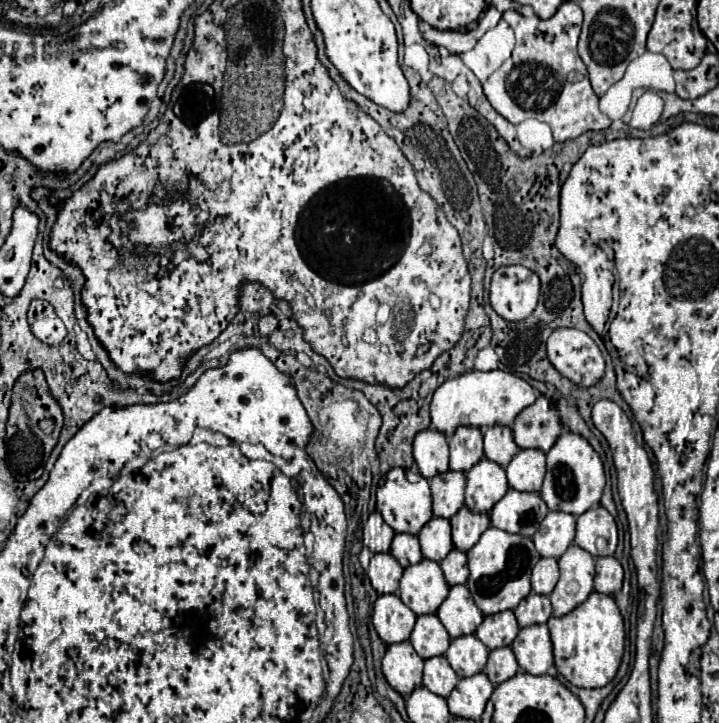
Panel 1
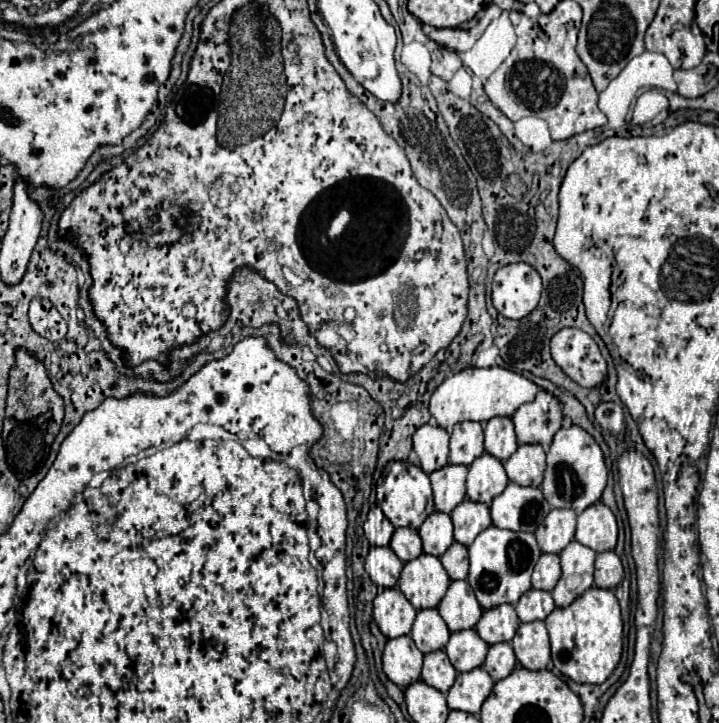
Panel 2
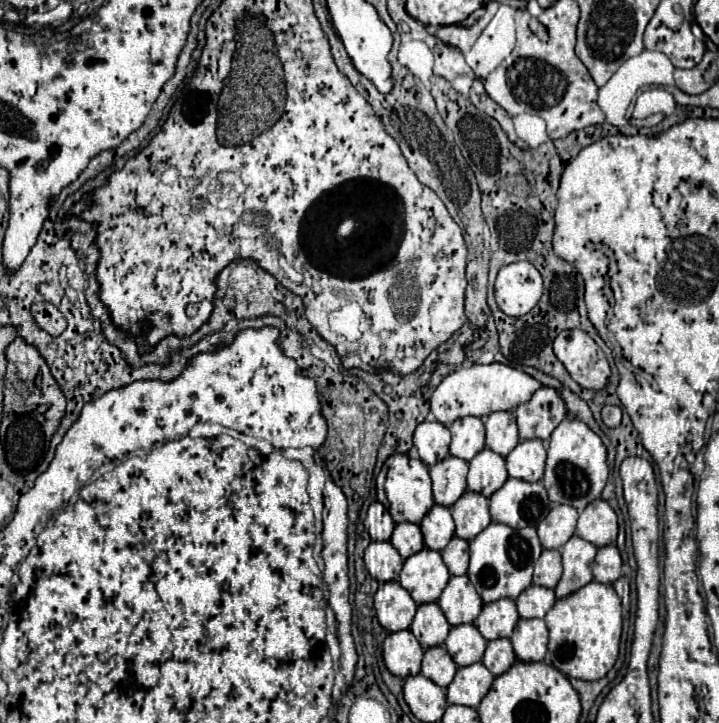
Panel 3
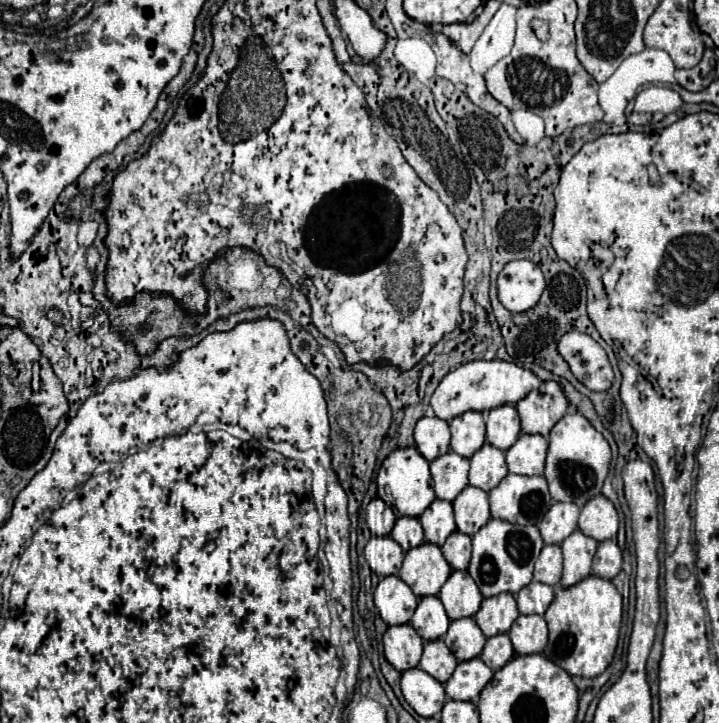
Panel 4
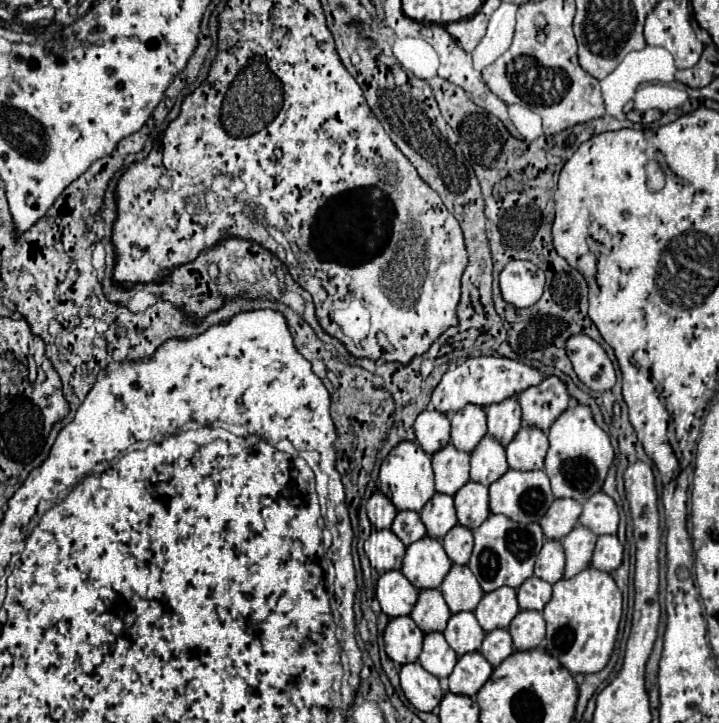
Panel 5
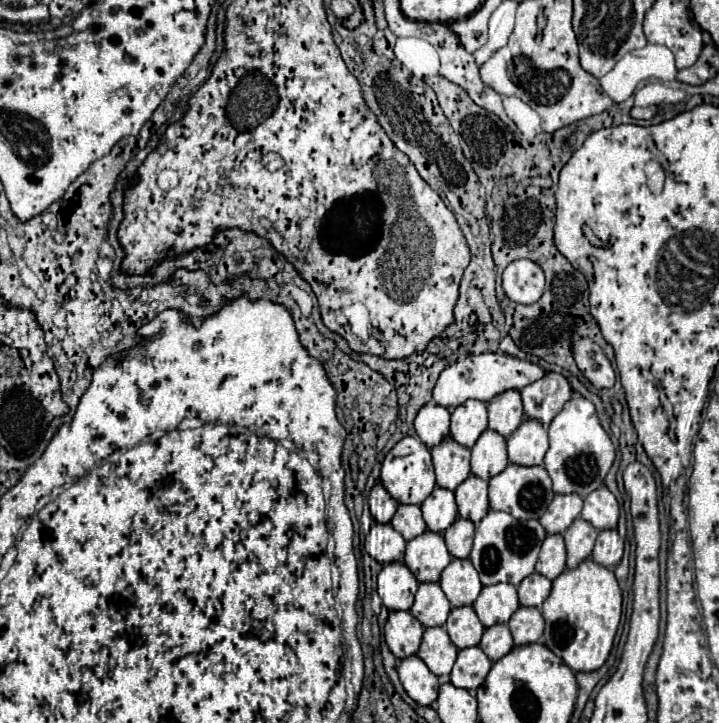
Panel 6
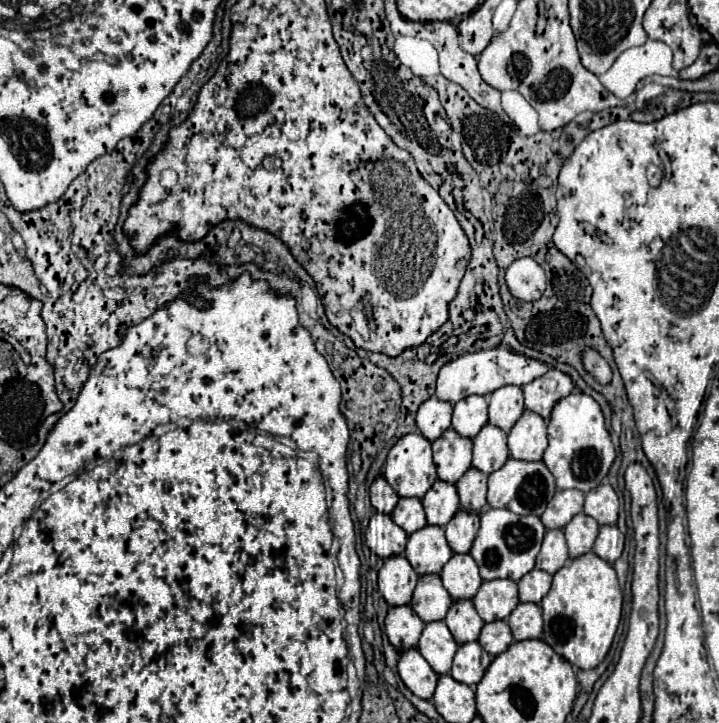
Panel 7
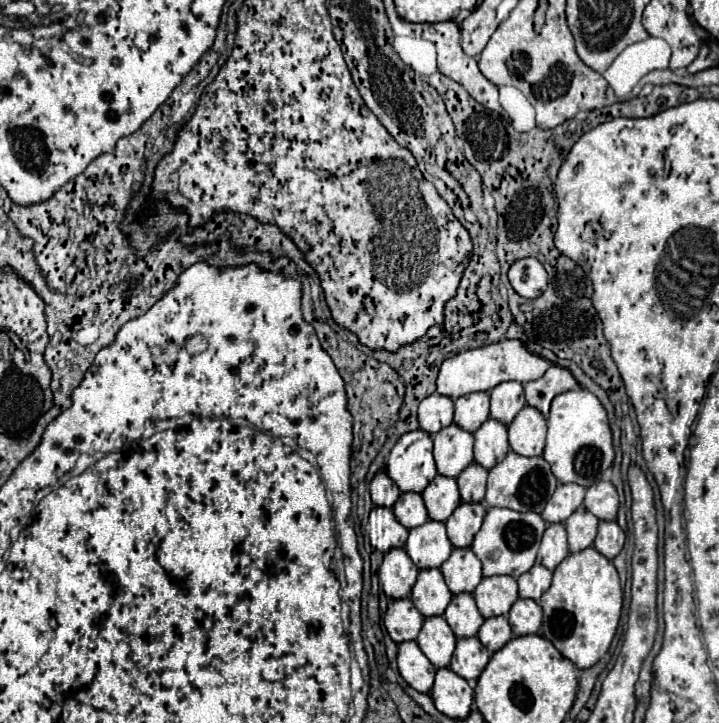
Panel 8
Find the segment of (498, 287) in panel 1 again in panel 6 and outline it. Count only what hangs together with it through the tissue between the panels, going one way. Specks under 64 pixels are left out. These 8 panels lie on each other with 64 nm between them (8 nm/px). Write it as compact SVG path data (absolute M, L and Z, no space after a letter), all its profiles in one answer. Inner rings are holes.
M514 260L502 274L502 286L510 300L518 304L534 304L544 292L544 272L532 260Z

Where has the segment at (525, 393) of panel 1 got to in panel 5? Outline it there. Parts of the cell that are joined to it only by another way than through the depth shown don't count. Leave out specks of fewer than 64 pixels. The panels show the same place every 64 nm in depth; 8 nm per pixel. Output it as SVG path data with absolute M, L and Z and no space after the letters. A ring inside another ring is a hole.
M480 356L480 358L466 358L462 364L450 368L440 384L434 388L432 392L432 406L440 412L446 414L454 414L460 408L464 408L464 404L472 402L472 404L480 404L480 406L488 406L488 404L496 404L500 400L506 400L508 396L518 396L524 388L528 386L536 386L540 384L544 376L522 362L504 358L504 356Z

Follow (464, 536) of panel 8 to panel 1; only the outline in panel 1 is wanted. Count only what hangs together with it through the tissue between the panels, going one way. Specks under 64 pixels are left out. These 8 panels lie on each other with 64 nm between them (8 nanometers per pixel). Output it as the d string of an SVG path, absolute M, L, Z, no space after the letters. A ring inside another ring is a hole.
M452 550L442 562L440 562L442 570L444 570L444 576L446 576L446 582L450 586L454 584L466 584L468 580L468 564L466 564L466 552L460 552L460 550Z

